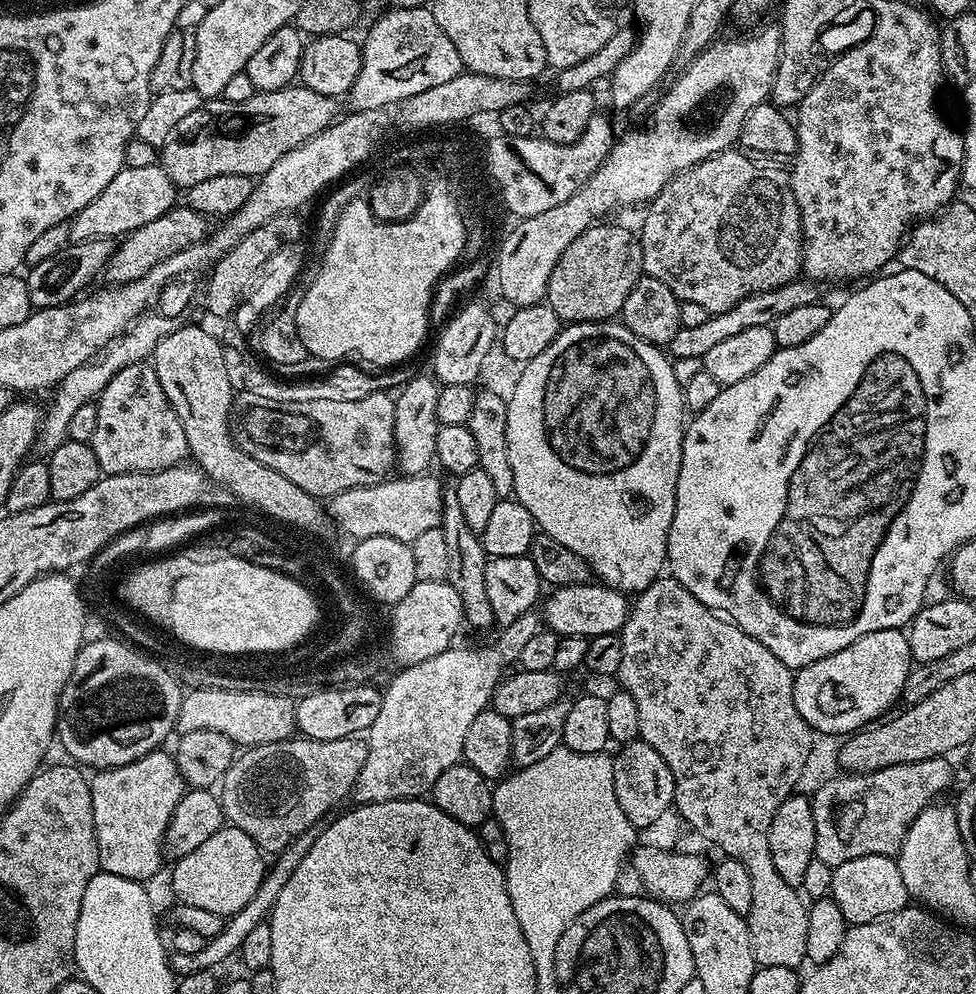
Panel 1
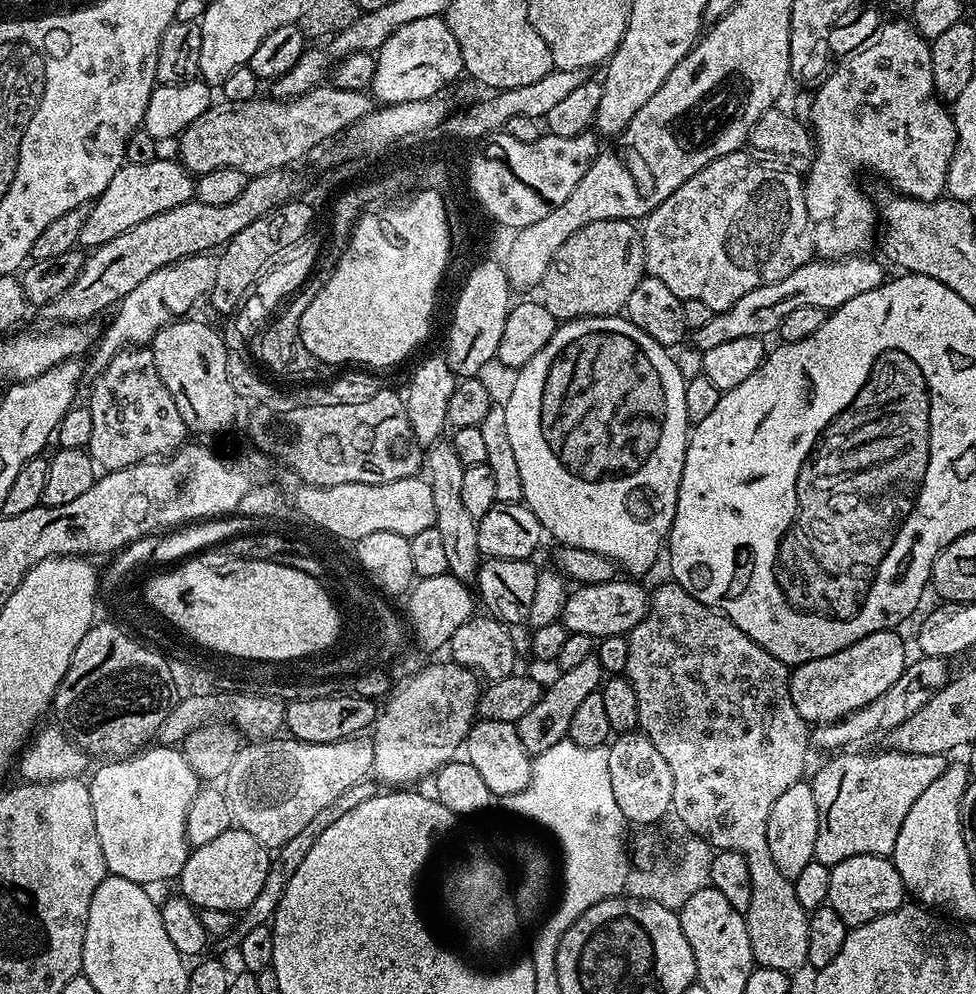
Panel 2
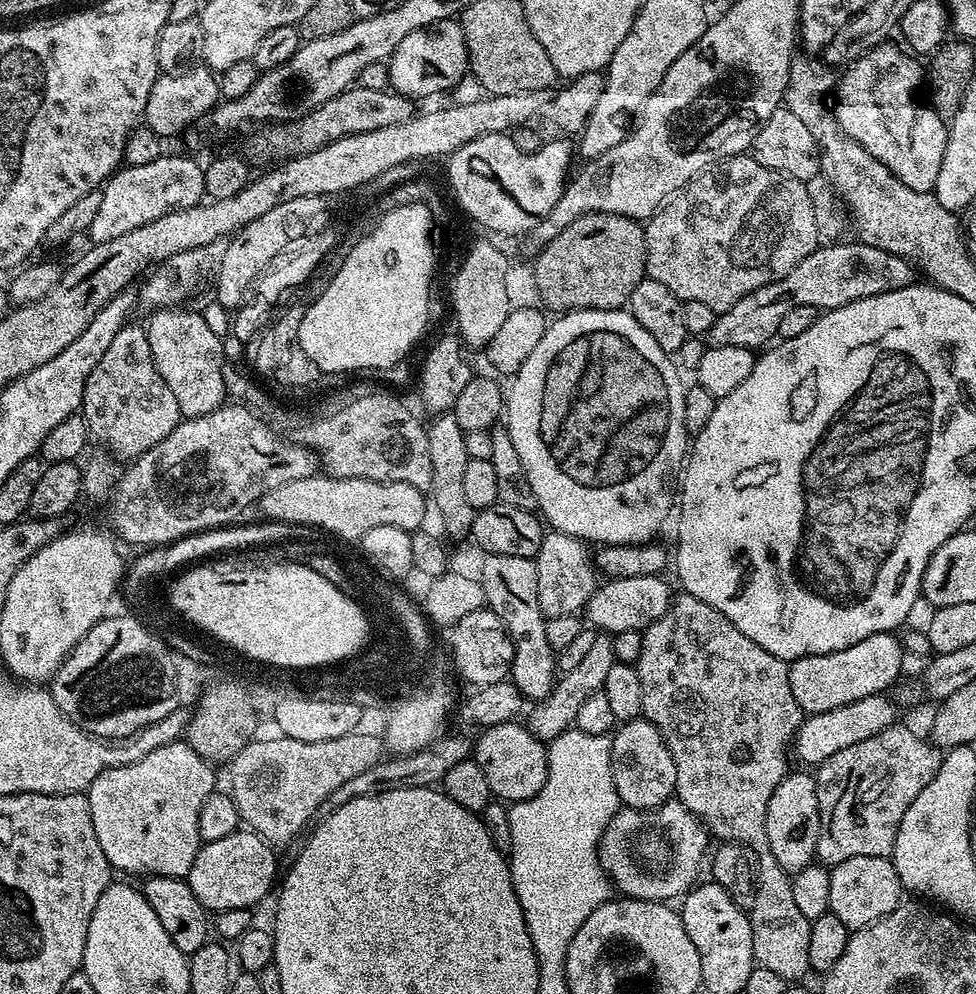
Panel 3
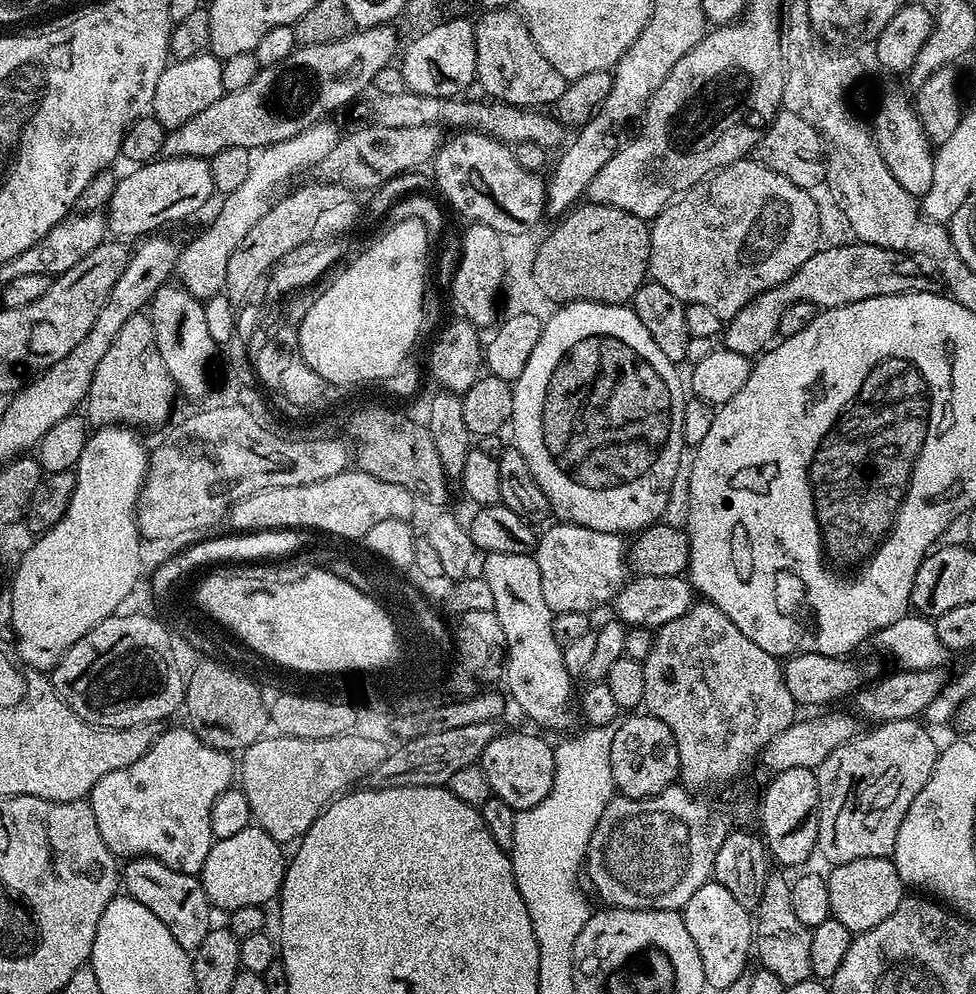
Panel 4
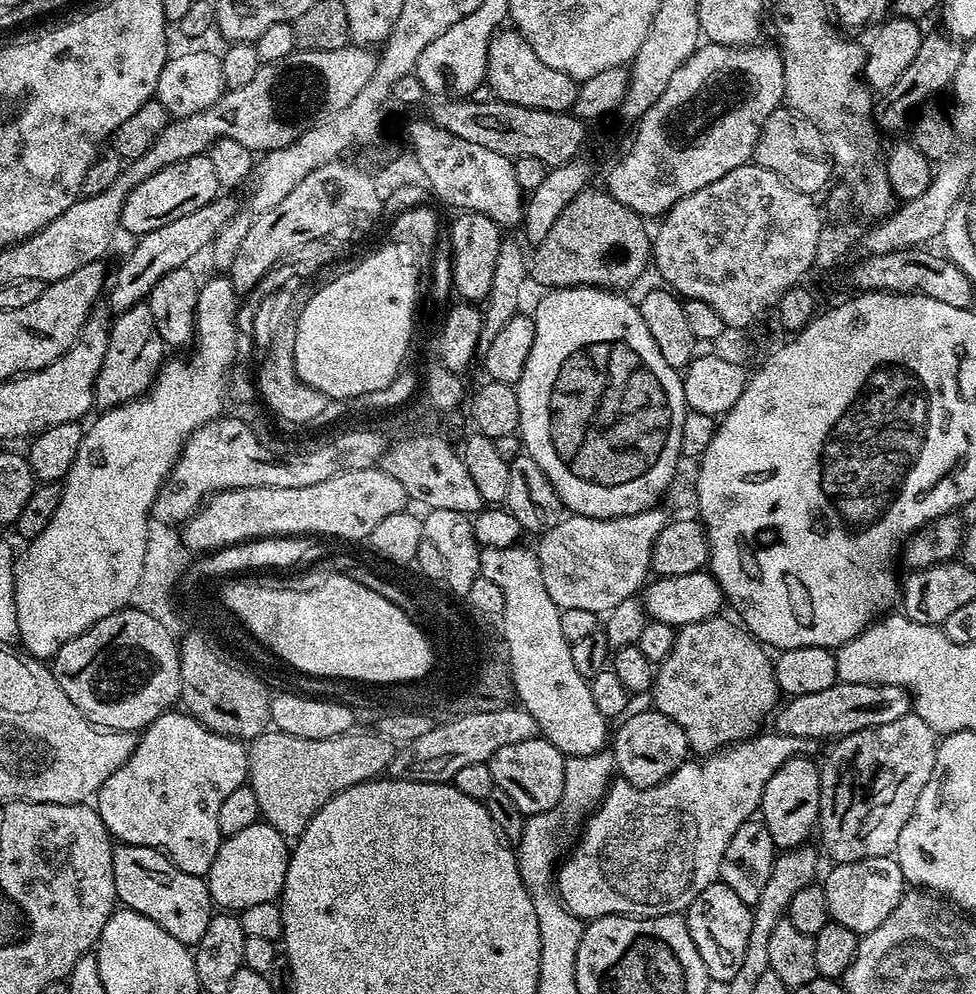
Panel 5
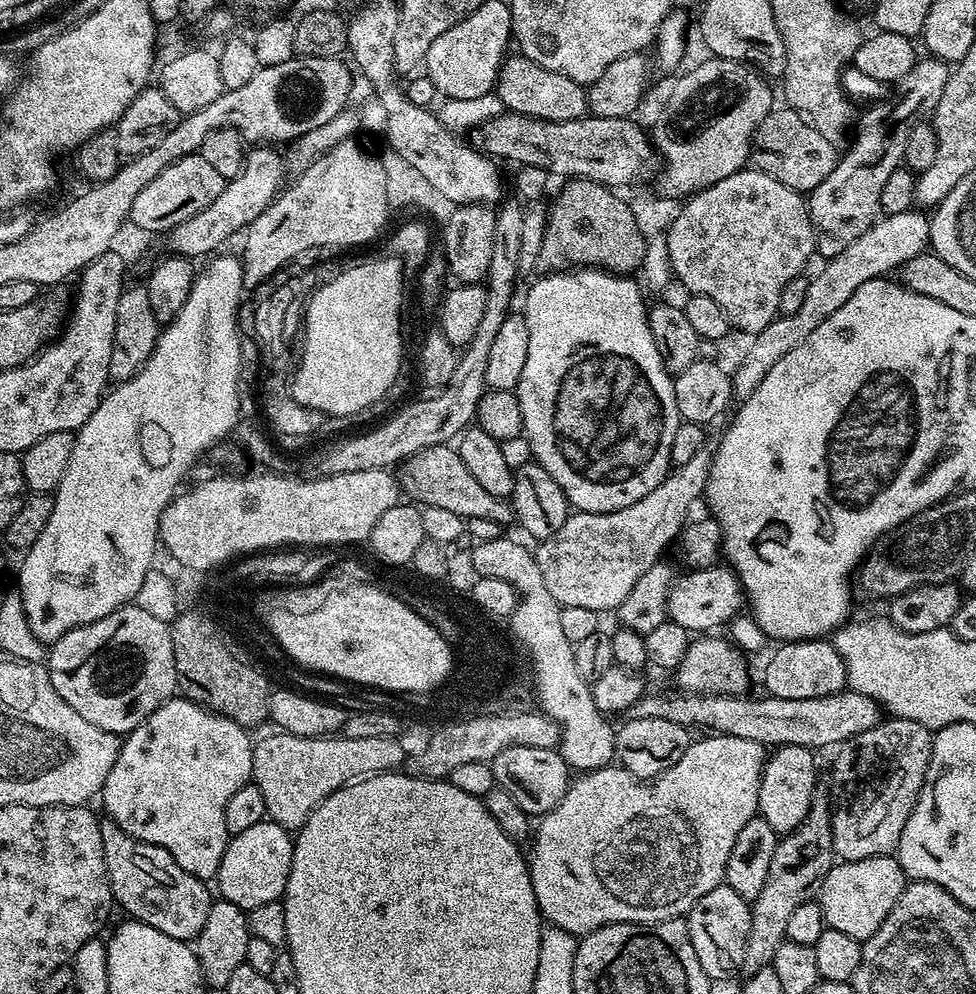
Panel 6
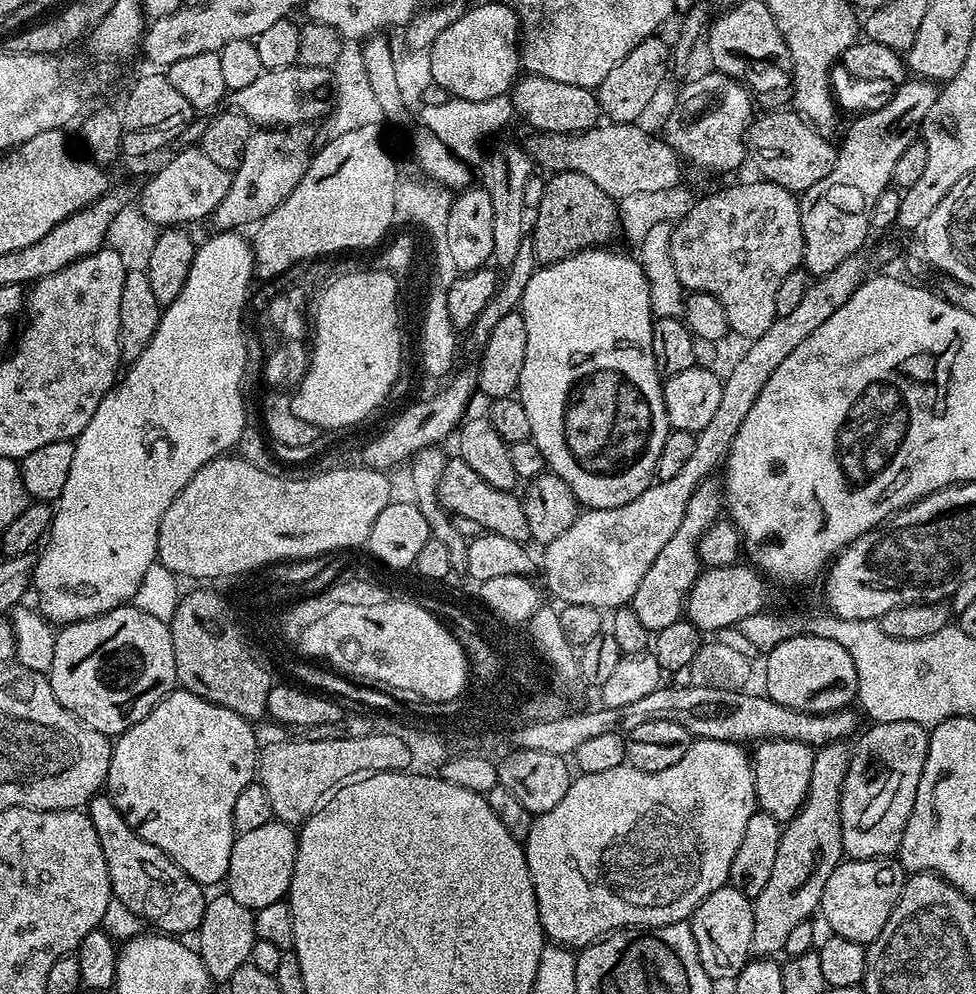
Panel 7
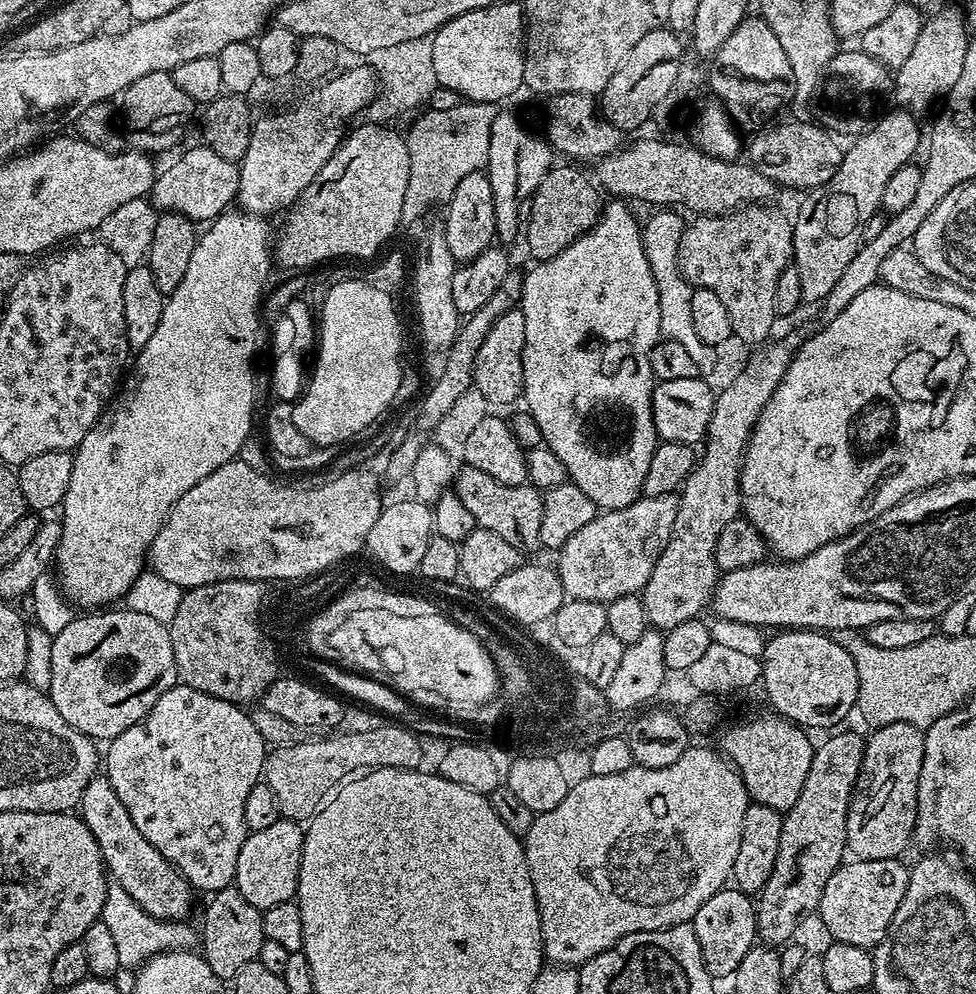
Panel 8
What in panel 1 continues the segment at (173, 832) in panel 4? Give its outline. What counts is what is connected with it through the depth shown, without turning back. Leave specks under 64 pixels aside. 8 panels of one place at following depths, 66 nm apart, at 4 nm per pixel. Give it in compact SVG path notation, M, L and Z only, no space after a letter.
M157 750L138 758L138 762L97 771L90 783L101 869L118 874L118 878L148 882L160 868L164 832L186 791L175 759Z

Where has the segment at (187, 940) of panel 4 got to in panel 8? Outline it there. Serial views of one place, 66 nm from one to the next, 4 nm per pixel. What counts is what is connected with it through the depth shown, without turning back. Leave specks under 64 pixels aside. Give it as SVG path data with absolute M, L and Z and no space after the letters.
M97 774L90 782L86 782L86 790L82 790L82 798L78 805L78 814L90 826L90 834L94 834L94 842L102 850L104 867L111 879L146 914L159 920L174 920L184 922L192 912L192 895L194 889L187 878L172 865L142 834L138 834L138 826L130 819L126 806L122 806L122 798L114 794L114 786L109 782L107 775Z

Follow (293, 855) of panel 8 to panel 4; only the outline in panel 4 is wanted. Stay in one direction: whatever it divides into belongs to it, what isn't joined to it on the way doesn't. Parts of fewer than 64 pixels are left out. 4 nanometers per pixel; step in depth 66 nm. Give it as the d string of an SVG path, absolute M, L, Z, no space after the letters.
M249 826L246 830L238 830L238 834L230 838L216 840L212 845L210 854L206 854L206 862L199 874L200 885L206 890L206 898L213 909L225 908L225 913L230 914L236 908L242 906L268 906L275 901L280 894L280 887L284 881L286 867L285 849L270 834L263 832L261 828Z

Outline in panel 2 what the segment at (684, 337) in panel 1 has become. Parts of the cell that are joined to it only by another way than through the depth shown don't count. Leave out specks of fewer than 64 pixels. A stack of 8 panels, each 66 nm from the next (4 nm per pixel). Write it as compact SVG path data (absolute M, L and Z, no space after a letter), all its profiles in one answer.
M872 254L843 256L840 260L813 258L807 264L798 266L794 274L786 274L778 282L770 282L758 286L758 290L750 290L750 294L742 294L734 306L721 312L712 313L710 322L698 326L690 336L691 347L697 348L701 354L706 350L714 350L725 342L737 338L768 338L780 327L782 318L802 306L818 306L825 310L835 310L850 302L850 298L858 298L858 294L866 294L866 290L874 290L882 286L886 279L884 268L872 257Z

